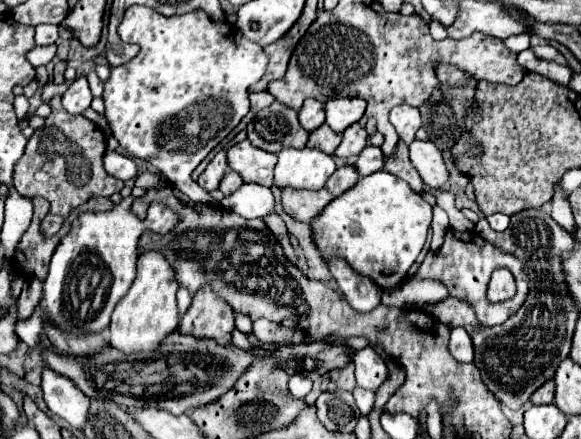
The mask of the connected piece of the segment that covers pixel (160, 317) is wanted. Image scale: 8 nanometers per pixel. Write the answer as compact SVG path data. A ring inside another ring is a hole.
M142 253L138 257L138 275L130 291L120 299L110 321L110 345L122 353L144 353L156 349L180 325L176 309L178 281L174 269L164 261L162 253Z

